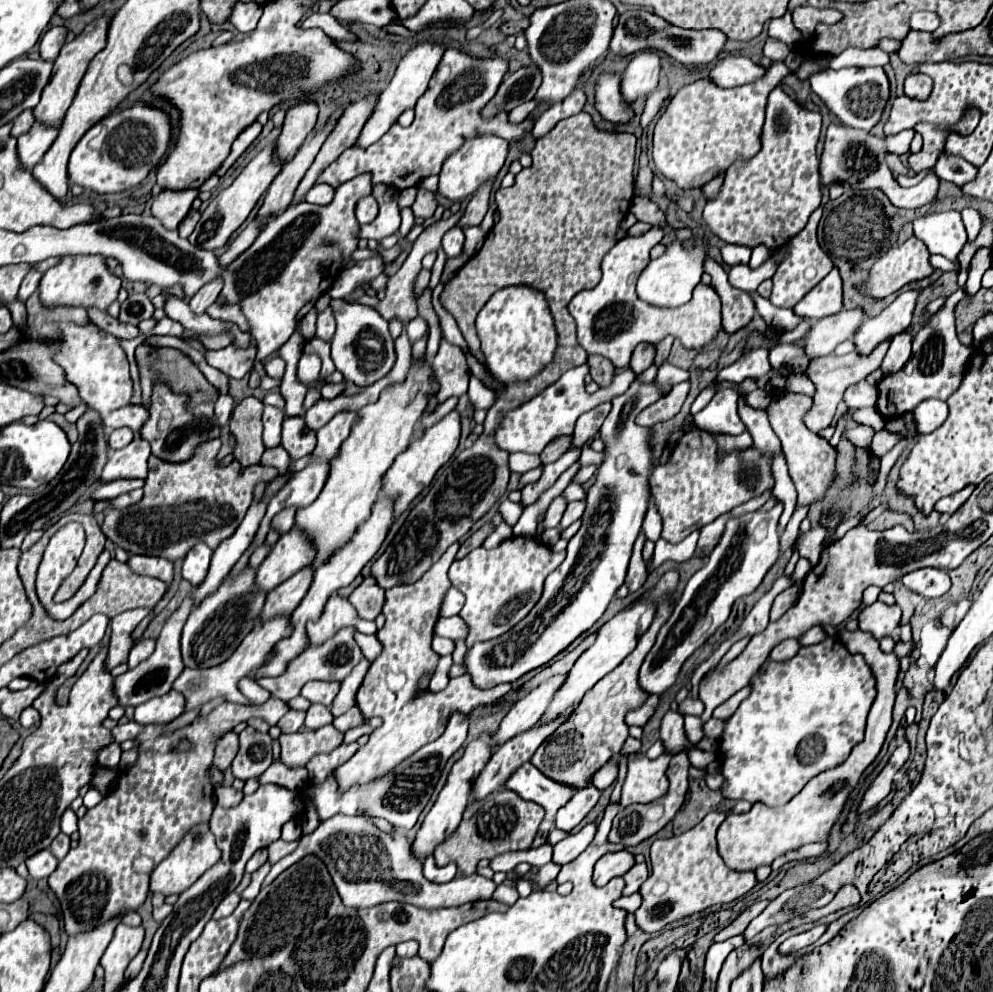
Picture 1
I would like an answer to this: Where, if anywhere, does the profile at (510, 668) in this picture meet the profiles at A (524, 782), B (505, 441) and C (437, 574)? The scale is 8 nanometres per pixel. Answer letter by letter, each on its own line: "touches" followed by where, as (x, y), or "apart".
A: apart
B: touches (624, 392)
C: touches (487, 687)

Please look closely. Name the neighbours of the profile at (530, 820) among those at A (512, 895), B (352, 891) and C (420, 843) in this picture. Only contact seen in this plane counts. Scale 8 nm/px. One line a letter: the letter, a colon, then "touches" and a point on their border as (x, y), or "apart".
A: apart
B: touches (466, 876)
C: touches (447, 837)

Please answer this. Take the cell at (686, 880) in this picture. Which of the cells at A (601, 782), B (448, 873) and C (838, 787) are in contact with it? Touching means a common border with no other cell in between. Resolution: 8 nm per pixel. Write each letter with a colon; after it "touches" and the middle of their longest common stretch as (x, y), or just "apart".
A: apart
B: apart
C: touches (722, 856)

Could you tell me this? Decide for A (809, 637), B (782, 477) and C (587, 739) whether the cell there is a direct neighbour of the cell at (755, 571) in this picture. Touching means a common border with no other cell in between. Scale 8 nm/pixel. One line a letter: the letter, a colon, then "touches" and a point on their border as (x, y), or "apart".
A: apart
B: touches (779, 517)
C: touches (650, 650)

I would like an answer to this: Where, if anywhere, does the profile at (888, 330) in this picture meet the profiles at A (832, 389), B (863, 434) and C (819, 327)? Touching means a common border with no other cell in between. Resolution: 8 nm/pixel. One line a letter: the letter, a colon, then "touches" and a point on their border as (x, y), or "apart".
A: touches (872, 350)
B: apart
C: touches (859, 327)

